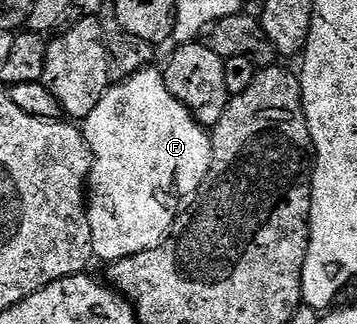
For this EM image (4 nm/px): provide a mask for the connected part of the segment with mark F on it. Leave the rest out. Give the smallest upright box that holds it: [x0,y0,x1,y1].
[84,67,212,263]

